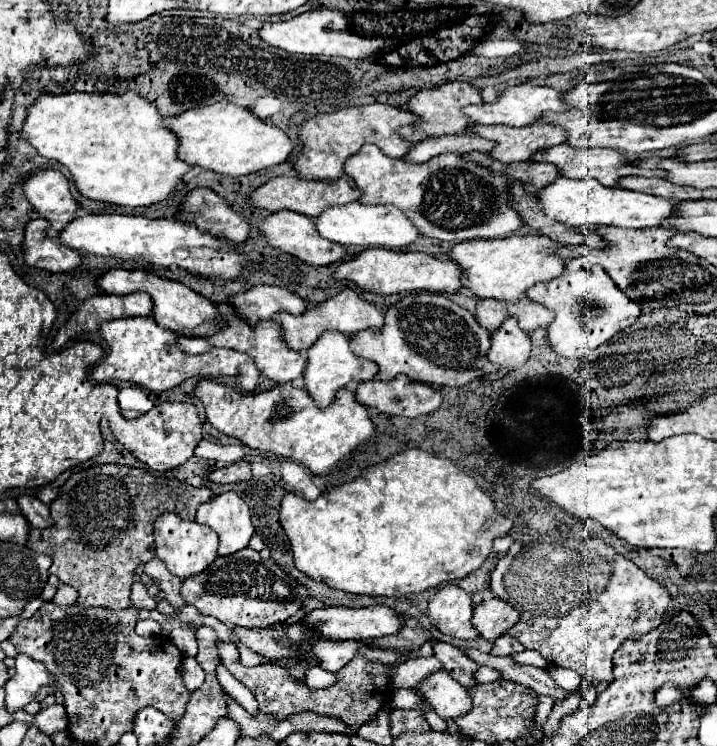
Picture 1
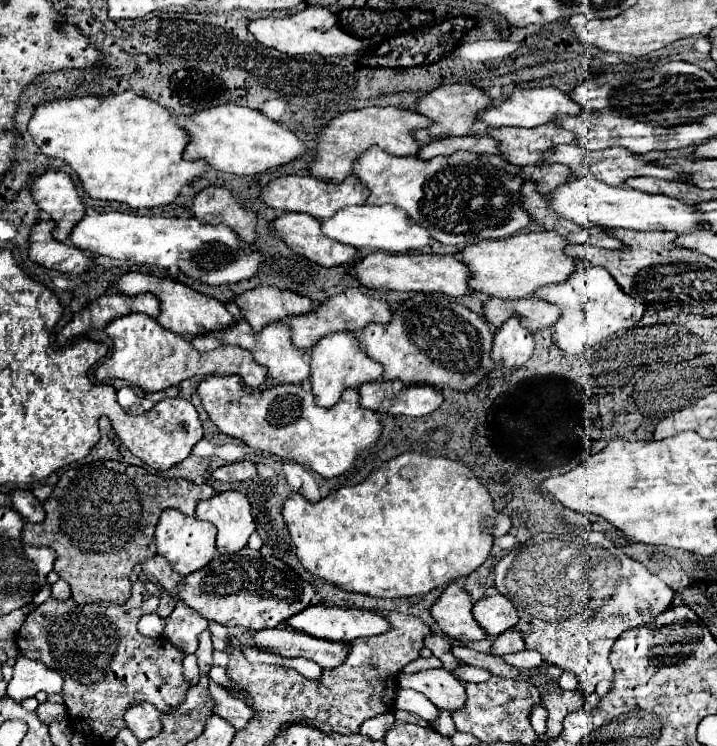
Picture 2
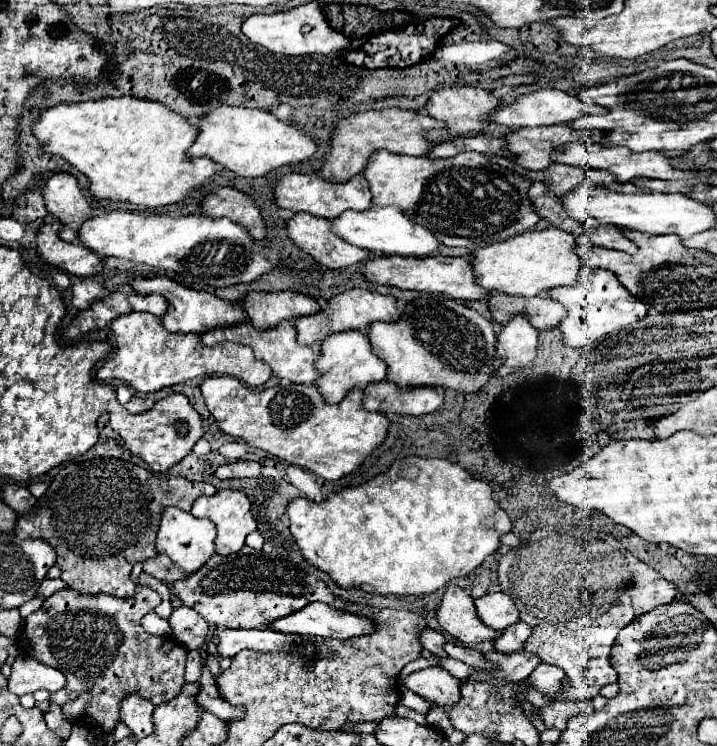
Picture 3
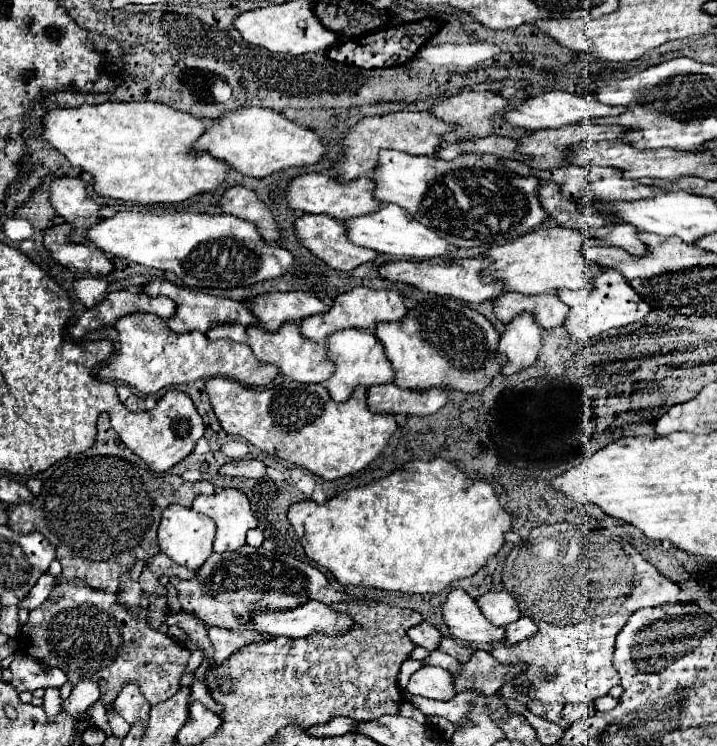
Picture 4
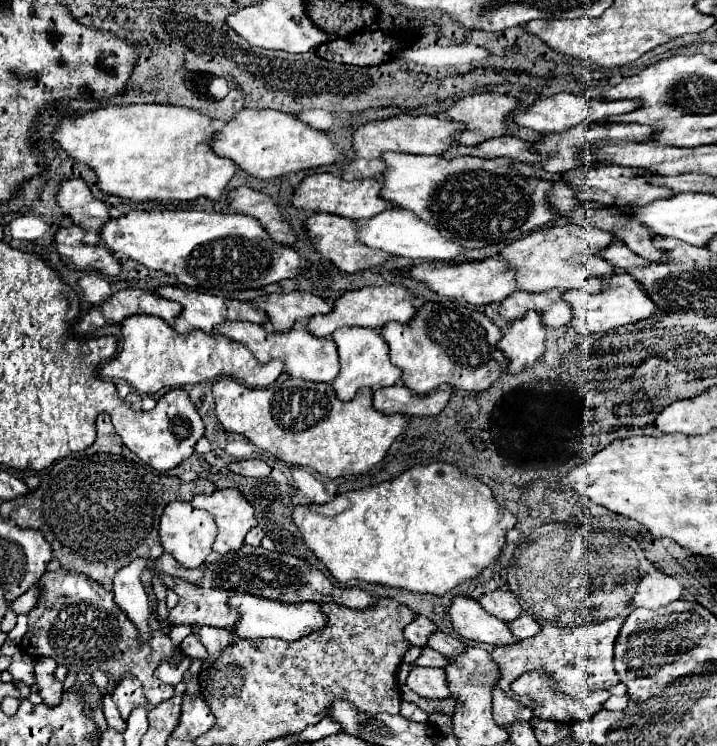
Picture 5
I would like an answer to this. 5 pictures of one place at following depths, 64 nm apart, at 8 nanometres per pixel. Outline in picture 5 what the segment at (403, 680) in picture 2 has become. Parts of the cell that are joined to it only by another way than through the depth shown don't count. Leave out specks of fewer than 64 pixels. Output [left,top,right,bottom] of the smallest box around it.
[406,668,448,698]

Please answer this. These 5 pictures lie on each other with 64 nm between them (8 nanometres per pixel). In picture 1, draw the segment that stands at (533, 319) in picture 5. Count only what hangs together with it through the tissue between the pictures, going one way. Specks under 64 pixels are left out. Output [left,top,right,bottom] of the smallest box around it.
[488,318,530,370]

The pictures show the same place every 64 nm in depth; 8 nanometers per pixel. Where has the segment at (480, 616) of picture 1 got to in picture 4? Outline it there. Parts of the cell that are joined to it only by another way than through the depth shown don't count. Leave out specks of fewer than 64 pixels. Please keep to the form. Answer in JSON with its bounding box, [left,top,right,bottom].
[476,592,520,626]

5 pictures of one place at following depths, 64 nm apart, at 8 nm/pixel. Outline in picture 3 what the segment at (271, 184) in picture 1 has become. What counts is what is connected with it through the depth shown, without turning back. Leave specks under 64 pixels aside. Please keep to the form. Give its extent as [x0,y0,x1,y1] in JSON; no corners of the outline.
[274,174,372,220]

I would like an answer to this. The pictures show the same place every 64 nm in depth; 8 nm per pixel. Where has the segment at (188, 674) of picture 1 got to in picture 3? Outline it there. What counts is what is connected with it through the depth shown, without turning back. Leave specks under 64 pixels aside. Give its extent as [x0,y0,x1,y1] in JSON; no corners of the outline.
[186,650,200,682]

